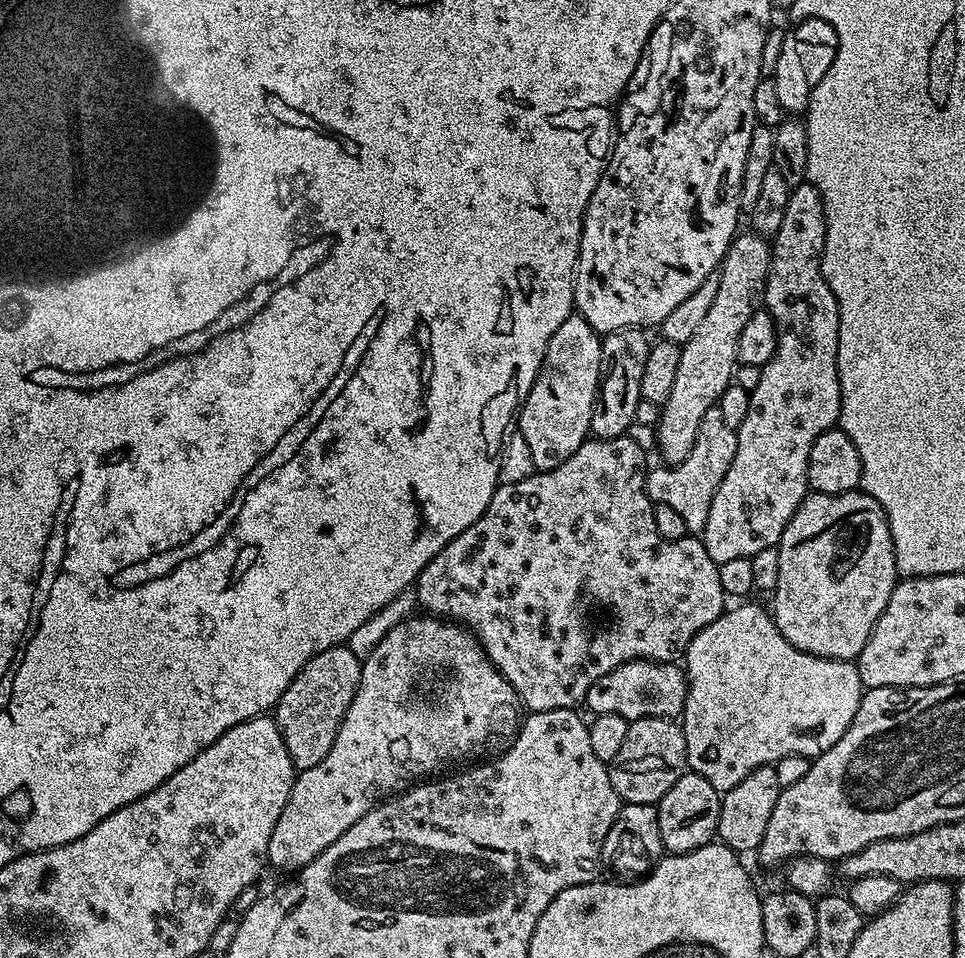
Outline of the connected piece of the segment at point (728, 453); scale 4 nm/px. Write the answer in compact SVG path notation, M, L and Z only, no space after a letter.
M718 406L708 408L706 414L702 414L702 426L698 426L698 438L690 454L677 464L647 469L646 487L653 505L673 507L681 515L682 522L686 522L689 534L703 533L706 518L710 518L710 502L714 502L714 494L718 494L718 486L722 486L722 478L726 478L730 462L734 462L735 449L736 429L726 426Z

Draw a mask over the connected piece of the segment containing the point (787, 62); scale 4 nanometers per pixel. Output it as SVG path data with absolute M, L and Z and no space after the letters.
M801 20L793 23L785 31L782 51L778 53L778 66L774 66L771 80L774 90L778 93L778 102L782 102L782 110L786 114L807 113L808 103L812 100L813 81L808 80L808 72L819 74L825 72L836 53L836 31L830 22L821 20Z

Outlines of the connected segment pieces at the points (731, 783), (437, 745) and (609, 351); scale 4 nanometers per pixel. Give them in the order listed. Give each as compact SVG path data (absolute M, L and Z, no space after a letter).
M752 602L737 603L740 604L737 608L729 607L717 620L710 622L710 626L703 628L695 638L697 645L732 644L729 648L722 649L717 656L712 652L707 652L704 648L698 649L697 652L695 650L689 651L686 656L686 661L688 660L688 664L686 663L688 697L684 703L682 713L682 727L686 738L688 768L698 773L702 778L706 778L706 782L710 782L710 786L714 786L716 791L721 794L729 792L734 786L738 786L738 782L742 782L742 778L746 778L746 774L765 766L775 766L779 760L790 754L815 758L826 750L830 750L830 746L834 746L834 742L838 742L838 738L842 738L842 734L846 734L850 722L854 722L854 714L858 714L860 700L866 691L864 683L858 678L858 670L853 661L822 658L814 654L806 654L802 650L790 646L790 642L786 642L786 638L782 638L782 634L778 630L775 620L772 619L769 609L767 607L759 608L756 604L748 603Z
M431 614L409 616L407 620L394 626L394 630L390 630L390 634L386 634L386 638L382 638L382 642L378 642L378 646L374 646L374 650L369 656L363 657L360 666L360 681L358 682L358 690L354 694L354 702L350 702L350 710L346 710L346 714L342 718L340 729L334 738L334 746L330 746L330 754L326 754L326 758L322 758L322 762L318 762L318 766L303 769L297 775L294 786L290 790L286 810L282 810L282 818L278 818L278 826L274 826L274 834L270 834L268 864L271 867L281 868L282 871L288 872L287 874L299 872L314 858L318 858L318 854L322 854L322 850L326 850L334 842L338 842L338 838L342 838L342 834L346 834L346 830L350 830L350 826L354 826L354 822L358 822L385 798L406 792L417 782L423 781L433 774L443 773L448 770L443 770L443 768L448 768L451 764L461 763L460 765L463 765L465 762L480 762L503 752L505 748L512 745L513 740L520 732L521 723L522 705L519 696L510 686L510 682L506 682L503 674L488 661L488 656L485 654L480 641L468 631L467 627Z
M623 328L609 332L600 341L602 362L600 363L600 391L596 393L596 404L592 408L591 435L598 440L618 438L627 433L629 426L636 423L634 410L638 410L642 369L650 347L649 333L642 328Z

